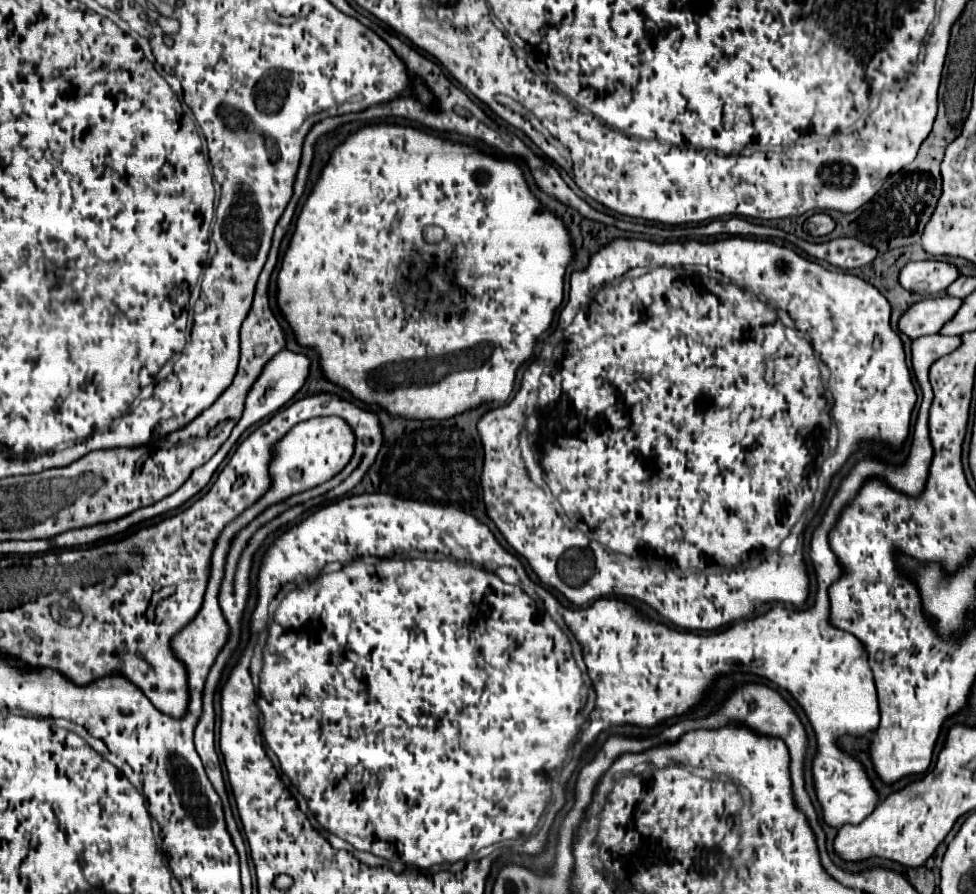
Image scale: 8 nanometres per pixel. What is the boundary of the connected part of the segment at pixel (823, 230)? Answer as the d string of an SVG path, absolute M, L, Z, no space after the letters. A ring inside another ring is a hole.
M822 212L808 218L808 232L812 236L826 236L834 230L834 226L836 226L836 222L828 214L822 214Z

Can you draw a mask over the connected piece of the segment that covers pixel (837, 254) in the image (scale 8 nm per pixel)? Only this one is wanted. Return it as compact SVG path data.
M790 236L790 242L796 244L798 248L802 248L806 254L810 254L818 260L826 260L832 266L838 266L844 270L860 268L860 266L872 262L878 254L878 250L874 246L868 246L868 244L860 242L858 238L836 238L830 242L822 242L822 244L812 244L812 242Z

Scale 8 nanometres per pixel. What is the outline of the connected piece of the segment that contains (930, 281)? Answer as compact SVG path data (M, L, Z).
M942 260L910 262L900 272L900 284L906 290L922 296L944 294L946 288L958 278L960 278L958 266Z

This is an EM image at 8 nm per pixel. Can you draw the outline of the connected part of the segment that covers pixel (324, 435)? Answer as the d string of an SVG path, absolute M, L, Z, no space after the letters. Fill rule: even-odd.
M324 416L294 426L294 430L290 430L290 434L274 448L274 486L272 492L266 494L268 508L334 478L352 460L354 446L356 436L344 418Z

